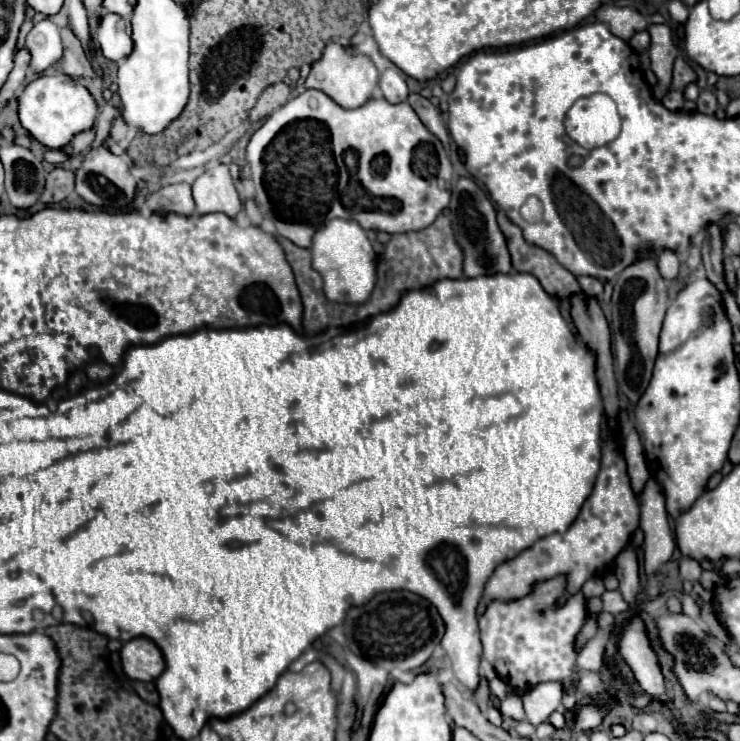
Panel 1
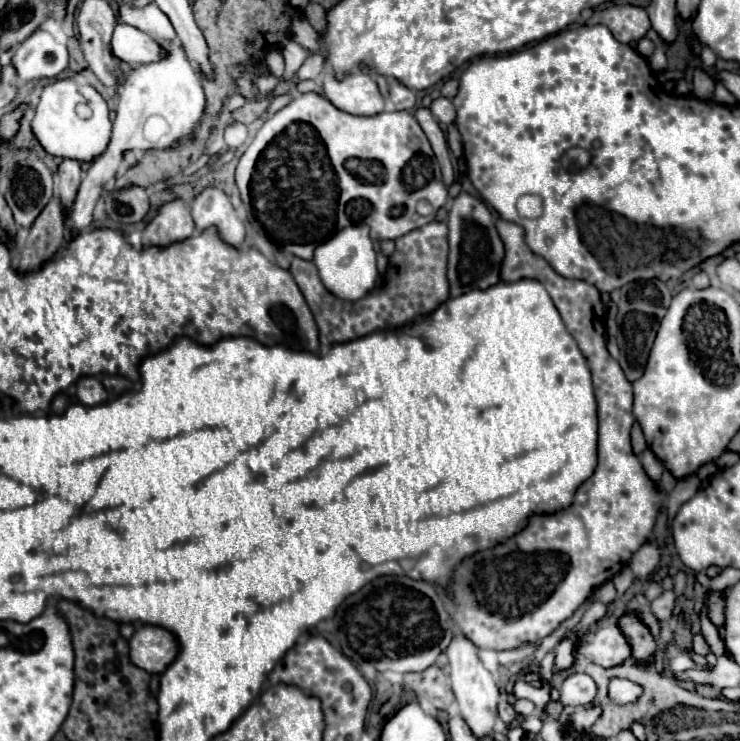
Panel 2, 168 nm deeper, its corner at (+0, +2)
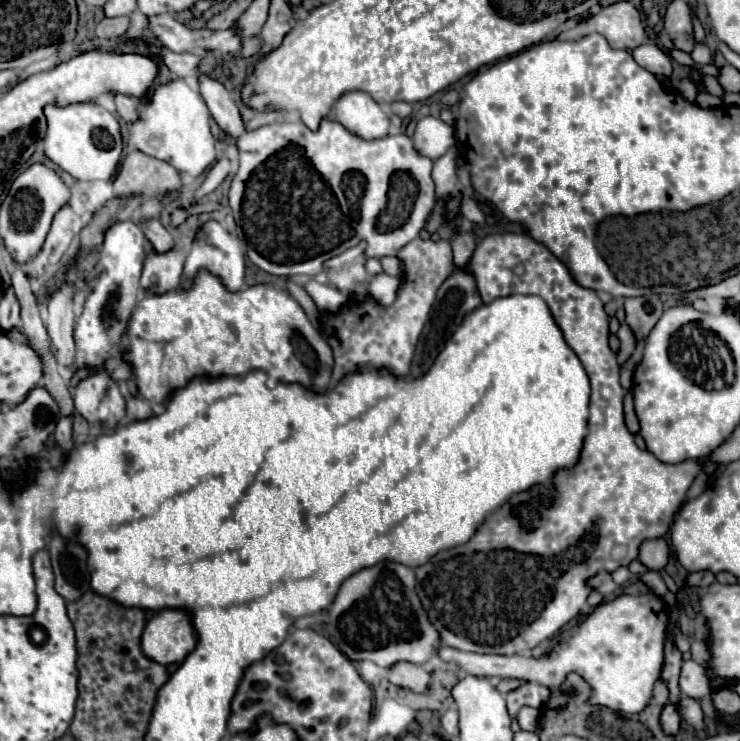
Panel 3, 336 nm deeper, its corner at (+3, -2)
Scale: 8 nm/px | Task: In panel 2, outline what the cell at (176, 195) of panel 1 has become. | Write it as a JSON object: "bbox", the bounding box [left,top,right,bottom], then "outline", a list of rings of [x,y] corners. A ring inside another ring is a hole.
{"bbox":[142,200,196,248],"outline":[[[172,200],[160,208],[156,218],[142,232],[142,246],[166,248],[170,244],[188,240],[196,232],[190,210],[182,200]]]}

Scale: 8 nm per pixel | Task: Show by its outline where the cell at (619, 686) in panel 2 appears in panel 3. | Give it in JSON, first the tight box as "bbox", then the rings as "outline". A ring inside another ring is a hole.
{"bbox":[439,592,669,714],"outline":[[[653,592],[641,596],[623,594],[597,606],[579,626],[577,634],[561,640],[549,654],[541,656],[539,660],[521,656],[483,656],[459,652],[447,646],[439,648],[439,654],[453,662],[461,672],[471,672],[475,676],[523,678],[539,682],[547,688],[557,688],[563,684],[569,672],[579,672],[593,688],[591,704],[599,704],[615,712],[635,714],[647,706],[653,684],[659,680],[667,622],[669,608]]]}

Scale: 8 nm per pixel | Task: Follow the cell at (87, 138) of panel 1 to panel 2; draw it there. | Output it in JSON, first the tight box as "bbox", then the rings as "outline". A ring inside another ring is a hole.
{"bbox":[56,160,82,218],"outline":[[[64,160],[60,164],[58,176],[60,176],[60,182],[58,182],[56,196],[58,196],[60,204],[62,204],[62,208],[66,210],[66,218],[68,218],[70,210],[72,210],[72,202],[76,198],[78,186],[80,186],[80,180],[82,180],[82,166],[80,166],[80,162]]]}

